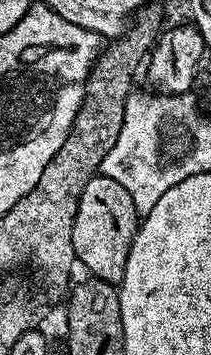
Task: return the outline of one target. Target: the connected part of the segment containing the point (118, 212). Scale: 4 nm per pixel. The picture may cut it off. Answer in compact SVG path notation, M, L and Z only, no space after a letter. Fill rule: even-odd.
M102 175L89 179L89 183L85 183L85 191L81 191L77 215L73 219L73 251L76 262L80 266L84 265L91 272L88 274L92 278L112 283L122 281L125 263L129 259L140 220L129 191L125 191L125 187L117 183L117 179Z

